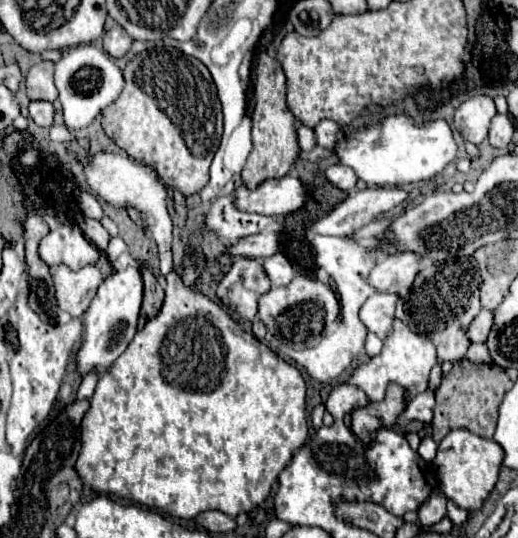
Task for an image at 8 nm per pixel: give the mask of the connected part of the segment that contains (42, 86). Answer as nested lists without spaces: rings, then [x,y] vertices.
[[[42,60],[30,68],[26,76],[26,92],[30,100],[54,102],[58,98],[58,90],[54,84],[54,62]]]

